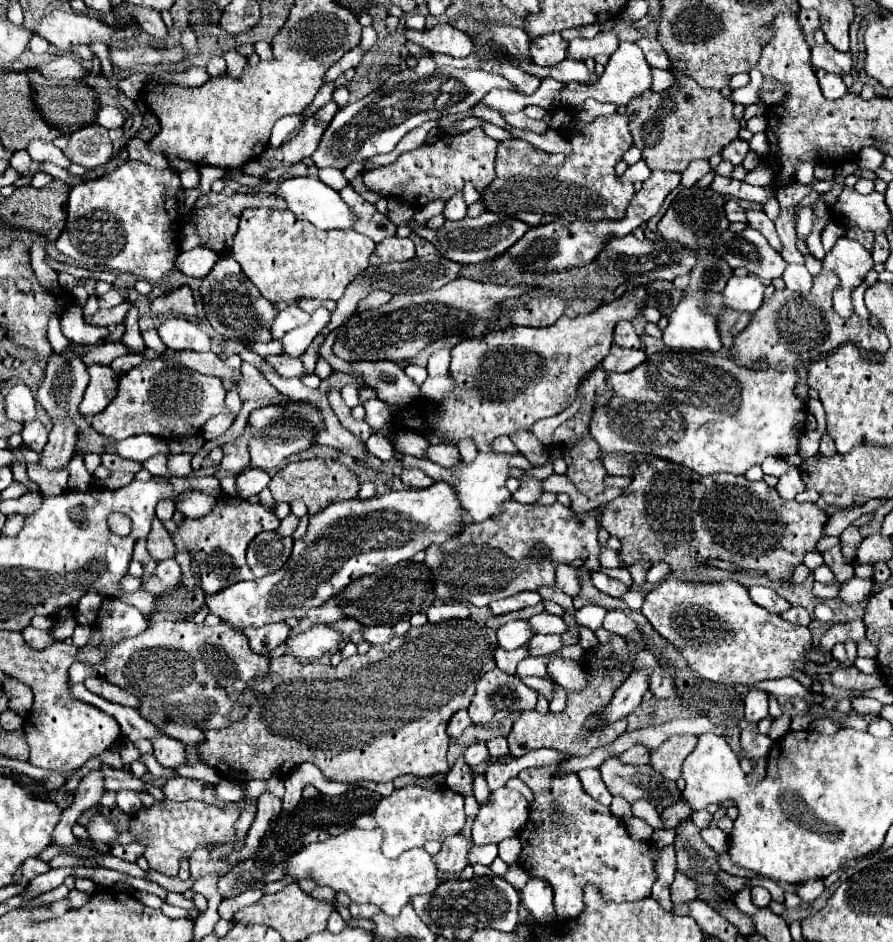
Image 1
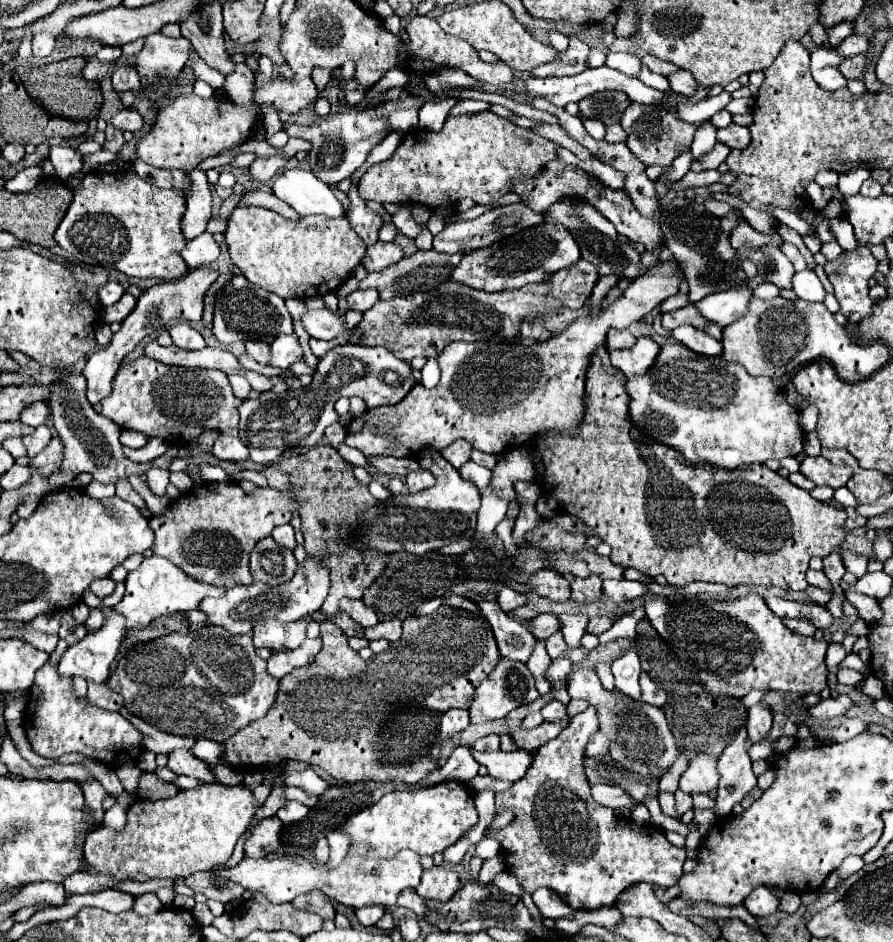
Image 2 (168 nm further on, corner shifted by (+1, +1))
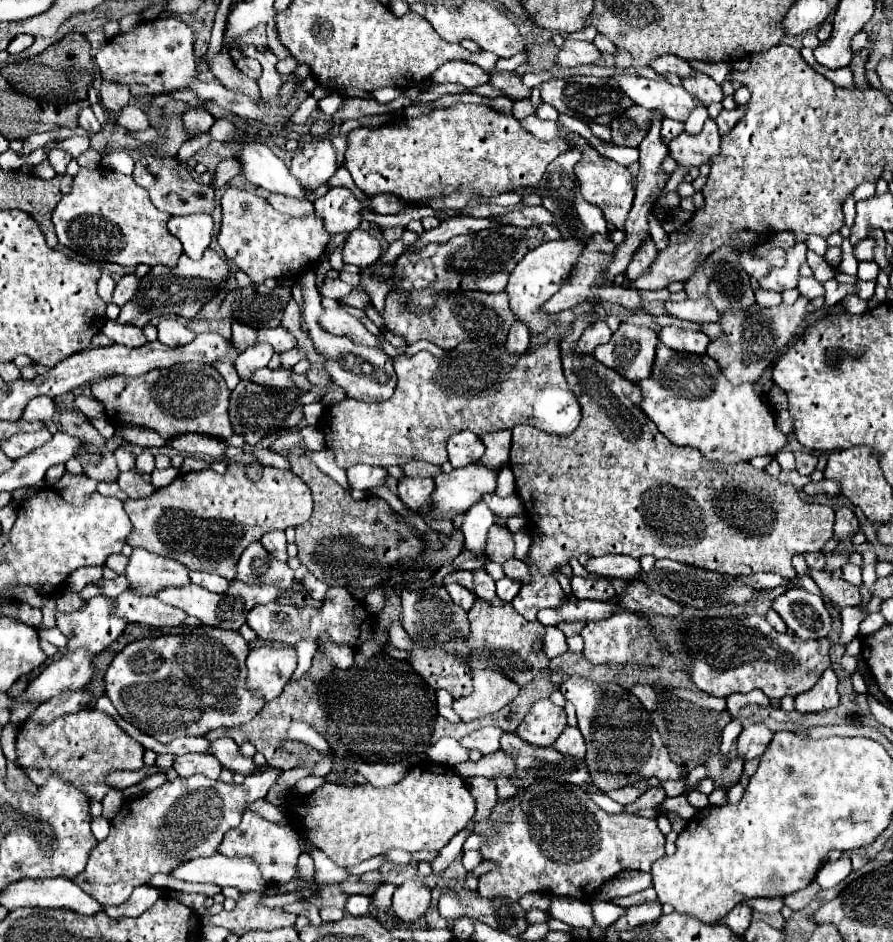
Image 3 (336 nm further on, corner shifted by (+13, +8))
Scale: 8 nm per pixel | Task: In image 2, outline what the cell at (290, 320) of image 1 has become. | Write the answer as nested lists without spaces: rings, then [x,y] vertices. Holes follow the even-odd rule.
[[[309,310],[303,316],[303,326],[305,330],[319,340],[333,340],[341,334],[347,334],[349,342],[357,342],[361,336],[357,336],[357,328],[347,330],[345,326],[345,318],[339,312],[331,312],[331,310]]]

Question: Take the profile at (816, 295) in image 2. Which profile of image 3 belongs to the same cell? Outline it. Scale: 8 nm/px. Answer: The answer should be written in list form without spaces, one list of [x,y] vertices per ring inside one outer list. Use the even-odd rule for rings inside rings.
[[[799,277],[797,281],[797,291],[809,299],[815,299],[815,297],[821,297],[825,293],[823,285],[815,279],[815,277]]]

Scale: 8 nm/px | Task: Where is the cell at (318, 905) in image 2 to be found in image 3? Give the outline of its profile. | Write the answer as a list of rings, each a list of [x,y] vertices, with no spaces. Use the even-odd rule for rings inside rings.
[[[299,899],[299,901],[295,901],[295,903],[287,903],[283,909],[285,909],[285,911],[291,911],[291,913],[295,913],[295,915],[307,915],[313,925],[321,925],[319,907],[317,907],[313,901],[309,901],[309,899]]]

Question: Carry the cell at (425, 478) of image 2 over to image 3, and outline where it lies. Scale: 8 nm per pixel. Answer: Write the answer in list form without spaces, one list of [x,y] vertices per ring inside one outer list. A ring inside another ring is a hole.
[[[403,477],[403,479],[399,479],[399,499],[409,509],[415,509],[415,511],[431,501],[433,489],[435,489],[435,483],[429,477]]]

